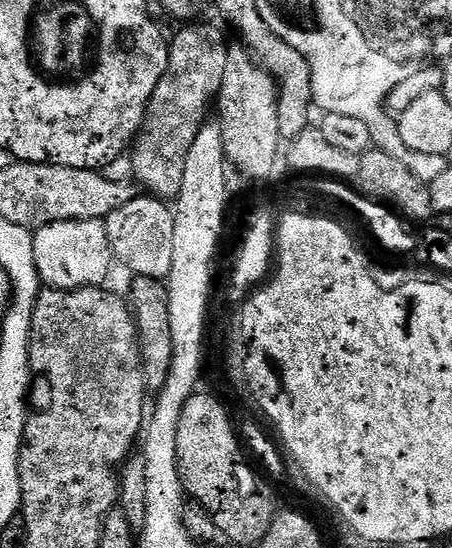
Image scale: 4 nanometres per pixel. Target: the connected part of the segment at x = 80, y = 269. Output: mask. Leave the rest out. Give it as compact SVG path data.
M63 221L51 223L38 228L33 234L35 261L38 264L38 274L46 286L57 290L72 290L100 286L108 275L109 268L115 265L112 247L109 245L106 226L98 221Z

